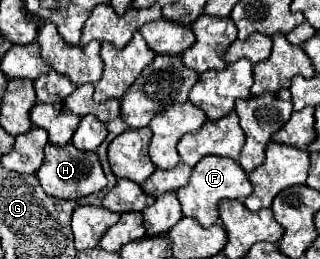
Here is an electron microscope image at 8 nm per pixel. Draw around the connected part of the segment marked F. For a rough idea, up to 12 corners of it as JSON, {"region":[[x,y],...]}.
{"region":[[205,156],[177,190],[183,216],[211,226],[219,202],[253,186],[231,158]]}

